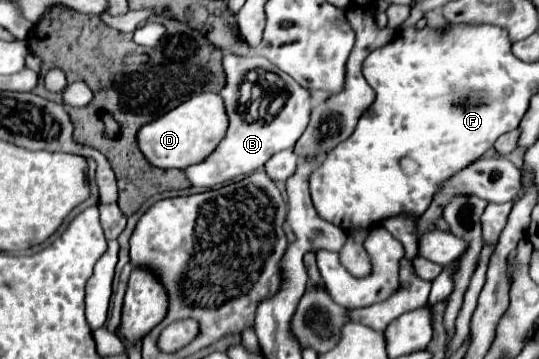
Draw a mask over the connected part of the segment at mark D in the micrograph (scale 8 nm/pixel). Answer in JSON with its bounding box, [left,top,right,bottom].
[137,94,229,168]

